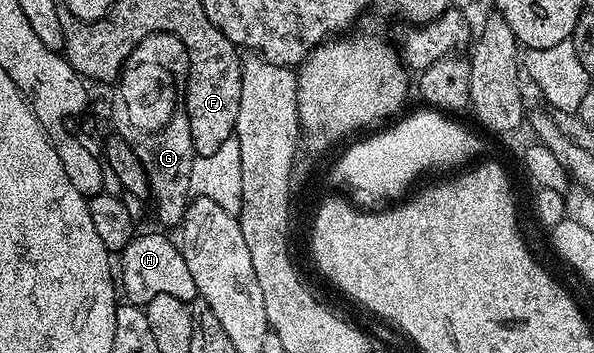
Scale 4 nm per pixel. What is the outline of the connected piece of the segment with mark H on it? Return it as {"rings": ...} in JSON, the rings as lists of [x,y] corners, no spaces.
{"rings":[[[161,233],[136,234],[125,250],[120,252],[119,259],[121,259],[119,281],[122,292],[124,289],[126,300],[135,306],[145,307],[154,297],[159,296],[175,297],[186,303],[194,302],[198,298],[198,291],[193,282],[193,277],[190,276],[189,267],[185,263],[182,250],[176,244],[174,246],[172,241]]]}

